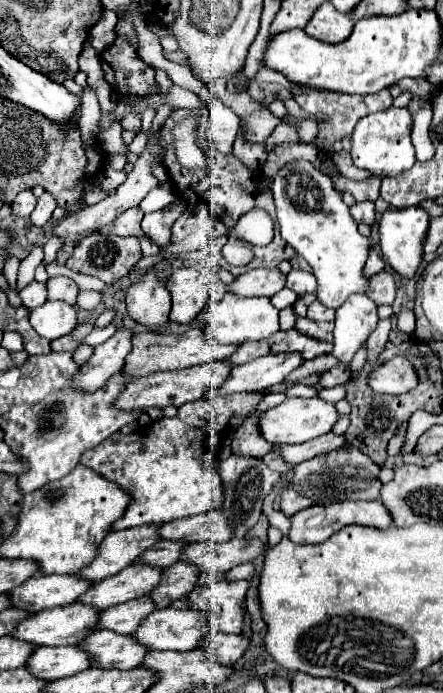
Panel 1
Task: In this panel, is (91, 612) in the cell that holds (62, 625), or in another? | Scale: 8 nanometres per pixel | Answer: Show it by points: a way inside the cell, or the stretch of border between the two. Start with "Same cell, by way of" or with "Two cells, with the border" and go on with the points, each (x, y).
Same cell, by way of (76, 621)

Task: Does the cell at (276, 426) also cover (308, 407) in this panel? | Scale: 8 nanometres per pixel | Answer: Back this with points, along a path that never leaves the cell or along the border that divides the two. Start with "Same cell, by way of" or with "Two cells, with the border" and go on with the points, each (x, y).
Same cell, by way of (293, 423)

